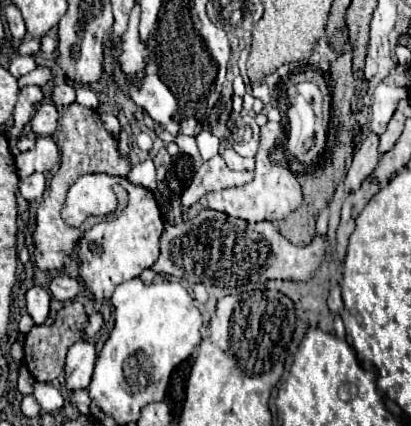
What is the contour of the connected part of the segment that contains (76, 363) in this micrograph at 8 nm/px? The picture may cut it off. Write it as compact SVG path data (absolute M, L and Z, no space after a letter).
M83 339L69 347L67 365L65 365L67 389L85 389L89 385L95 359L97 359L95 343L91 343L91 341Z

